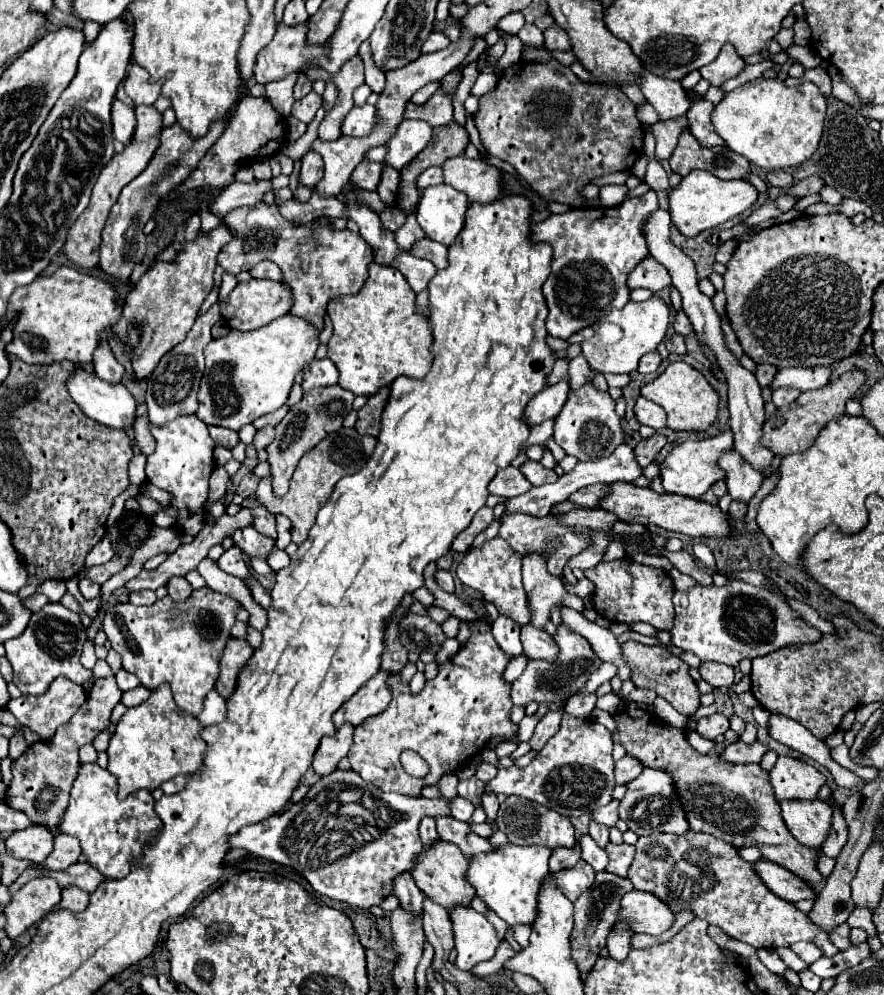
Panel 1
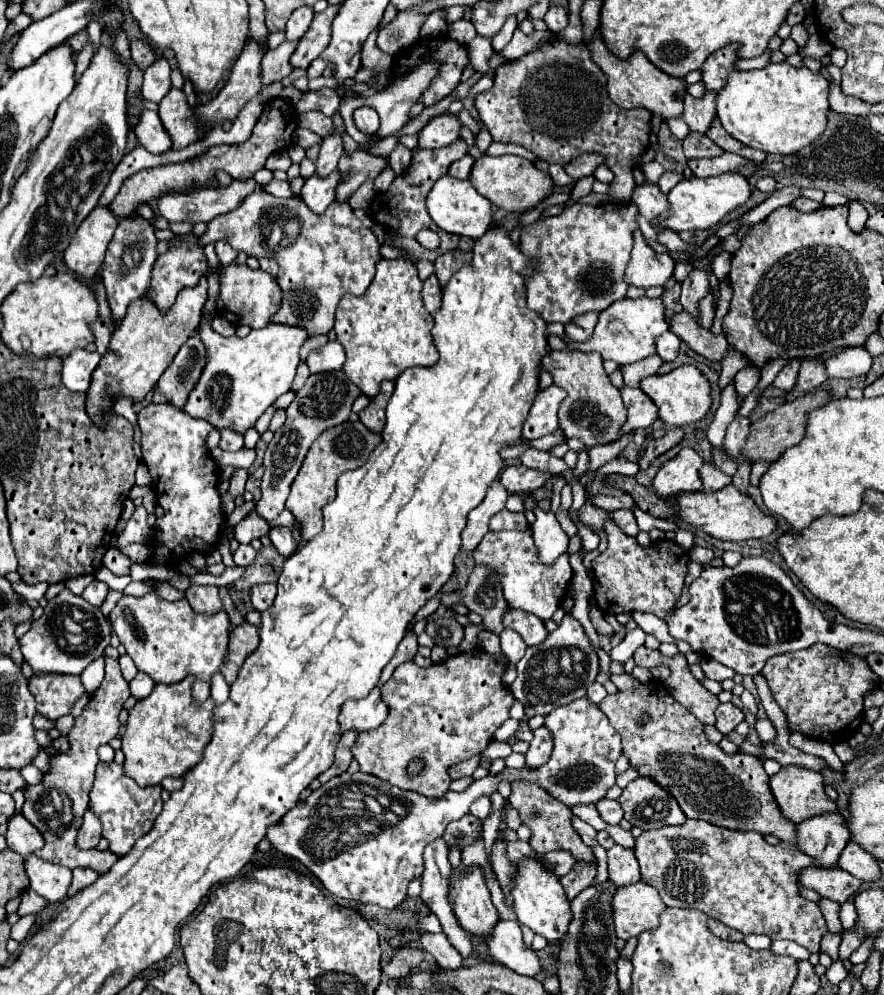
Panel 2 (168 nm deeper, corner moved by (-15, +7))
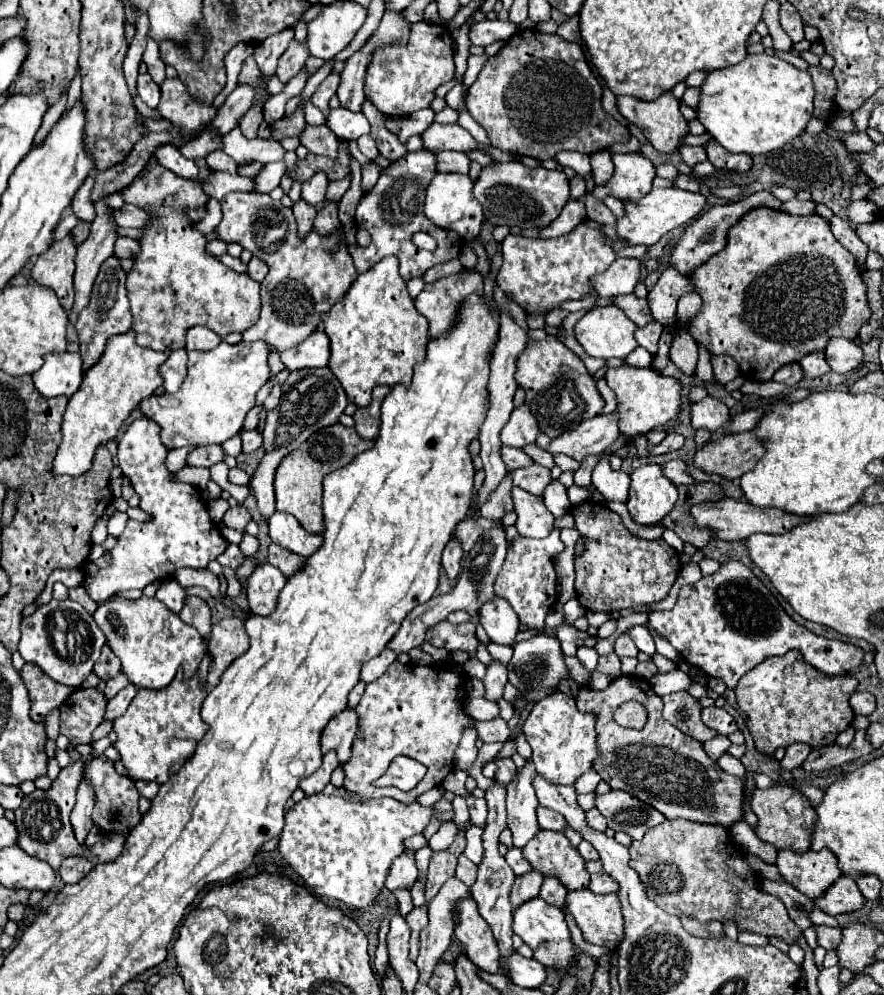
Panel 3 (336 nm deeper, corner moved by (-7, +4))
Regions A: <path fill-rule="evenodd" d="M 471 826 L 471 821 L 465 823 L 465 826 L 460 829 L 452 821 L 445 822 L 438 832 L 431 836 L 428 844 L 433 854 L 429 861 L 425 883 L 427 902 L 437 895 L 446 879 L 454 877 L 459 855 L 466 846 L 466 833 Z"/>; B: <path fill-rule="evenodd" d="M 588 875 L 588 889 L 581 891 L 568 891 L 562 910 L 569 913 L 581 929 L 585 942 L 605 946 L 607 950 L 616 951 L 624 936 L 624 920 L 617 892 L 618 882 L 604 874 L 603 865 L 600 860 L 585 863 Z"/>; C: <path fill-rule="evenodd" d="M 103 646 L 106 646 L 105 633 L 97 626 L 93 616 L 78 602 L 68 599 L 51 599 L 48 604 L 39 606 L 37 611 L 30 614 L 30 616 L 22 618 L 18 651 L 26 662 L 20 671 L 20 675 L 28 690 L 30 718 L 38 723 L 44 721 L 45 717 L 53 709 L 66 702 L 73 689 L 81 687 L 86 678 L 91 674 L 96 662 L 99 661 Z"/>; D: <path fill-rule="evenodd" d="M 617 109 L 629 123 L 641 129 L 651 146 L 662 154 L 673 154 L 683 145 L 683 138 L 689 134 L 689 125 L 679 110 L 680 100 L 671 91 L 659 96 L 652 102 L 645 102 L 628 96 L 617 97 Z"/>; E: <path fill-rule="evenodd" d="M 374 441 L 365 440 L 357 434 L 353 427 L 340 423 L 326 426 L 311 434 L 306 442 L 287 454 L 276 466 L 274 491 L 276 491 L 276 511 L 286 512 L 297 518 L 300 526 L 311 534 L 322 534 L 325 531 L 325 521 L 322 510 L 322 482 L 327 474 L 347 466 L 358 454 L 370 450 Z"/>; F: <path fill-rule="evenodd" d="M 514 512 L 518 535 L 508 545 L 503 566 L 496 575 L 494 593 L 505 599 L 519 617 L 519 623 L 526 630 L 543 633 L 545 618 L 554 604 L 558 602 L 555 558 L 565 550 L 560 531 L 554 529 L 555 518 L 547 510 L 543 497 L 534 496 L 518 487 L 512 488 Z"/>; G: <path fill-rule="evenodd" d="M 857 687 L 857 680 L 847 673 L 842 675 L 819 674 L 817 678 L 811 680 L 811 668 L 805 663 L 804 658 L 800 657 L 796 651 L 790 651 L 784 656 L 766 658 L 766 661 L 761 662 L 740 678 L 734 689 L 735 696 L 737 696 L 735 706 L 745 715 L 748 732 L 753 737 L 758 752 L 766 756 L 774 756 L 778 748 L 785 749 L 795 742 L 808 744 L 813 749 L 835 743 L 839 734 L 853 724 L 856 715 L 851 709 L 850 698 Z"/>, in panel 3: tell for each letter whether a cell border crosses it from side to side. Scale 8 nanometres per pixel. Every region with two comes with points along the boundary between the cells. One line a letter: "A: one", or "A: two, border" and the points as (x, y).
A: two, border (458, 829), (454, 840), (445, 849), (433, 851)
B: two, border (588, 890), (594, 893), (616, 893)
C: two, border (26, 663), (34, 663), (52, 679), (68, 685), (72, 689)
D: one
E: one
F: two, border (554, 529), (541, 538), (518, 535)
G: one

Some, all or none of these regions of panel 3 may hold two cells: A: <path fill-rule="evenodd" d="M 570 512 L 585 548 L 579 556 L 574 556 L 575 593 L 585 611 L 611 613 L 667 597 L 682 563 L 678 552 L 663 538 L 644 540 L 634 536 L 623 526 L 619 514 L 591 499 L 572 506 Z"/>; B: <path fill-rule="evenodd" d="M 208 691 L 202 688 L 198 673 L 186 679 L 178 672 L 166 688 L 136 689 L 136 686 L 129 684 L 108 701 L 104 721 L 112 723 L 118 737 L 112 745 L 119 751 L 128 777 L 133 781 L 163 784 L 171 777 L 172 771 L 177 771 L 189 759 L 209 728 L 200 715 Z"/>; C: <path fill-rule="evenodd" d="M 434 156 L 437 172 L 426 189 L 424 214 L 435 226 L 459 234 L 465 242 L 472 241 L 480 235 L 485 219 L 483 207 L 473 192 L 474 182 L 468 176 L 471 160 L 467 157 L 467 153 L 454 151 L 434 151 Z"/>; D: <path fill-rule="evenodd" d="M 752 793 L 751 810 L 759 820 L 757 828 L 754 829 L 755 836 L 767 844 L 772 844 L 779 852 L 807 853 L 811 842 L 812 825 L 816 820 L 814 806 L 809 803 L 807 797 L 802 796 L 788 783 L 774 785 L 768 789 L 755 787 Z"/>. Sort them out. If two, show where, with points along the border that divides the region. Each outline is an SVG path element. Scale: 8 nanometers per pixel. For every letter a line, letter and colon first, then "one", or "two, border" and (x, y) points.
A: one
B: two, border (137, 689), (125, 711), (112, 723)
C: two, border (437, 172), (457, 171), (467, 175)
D: one

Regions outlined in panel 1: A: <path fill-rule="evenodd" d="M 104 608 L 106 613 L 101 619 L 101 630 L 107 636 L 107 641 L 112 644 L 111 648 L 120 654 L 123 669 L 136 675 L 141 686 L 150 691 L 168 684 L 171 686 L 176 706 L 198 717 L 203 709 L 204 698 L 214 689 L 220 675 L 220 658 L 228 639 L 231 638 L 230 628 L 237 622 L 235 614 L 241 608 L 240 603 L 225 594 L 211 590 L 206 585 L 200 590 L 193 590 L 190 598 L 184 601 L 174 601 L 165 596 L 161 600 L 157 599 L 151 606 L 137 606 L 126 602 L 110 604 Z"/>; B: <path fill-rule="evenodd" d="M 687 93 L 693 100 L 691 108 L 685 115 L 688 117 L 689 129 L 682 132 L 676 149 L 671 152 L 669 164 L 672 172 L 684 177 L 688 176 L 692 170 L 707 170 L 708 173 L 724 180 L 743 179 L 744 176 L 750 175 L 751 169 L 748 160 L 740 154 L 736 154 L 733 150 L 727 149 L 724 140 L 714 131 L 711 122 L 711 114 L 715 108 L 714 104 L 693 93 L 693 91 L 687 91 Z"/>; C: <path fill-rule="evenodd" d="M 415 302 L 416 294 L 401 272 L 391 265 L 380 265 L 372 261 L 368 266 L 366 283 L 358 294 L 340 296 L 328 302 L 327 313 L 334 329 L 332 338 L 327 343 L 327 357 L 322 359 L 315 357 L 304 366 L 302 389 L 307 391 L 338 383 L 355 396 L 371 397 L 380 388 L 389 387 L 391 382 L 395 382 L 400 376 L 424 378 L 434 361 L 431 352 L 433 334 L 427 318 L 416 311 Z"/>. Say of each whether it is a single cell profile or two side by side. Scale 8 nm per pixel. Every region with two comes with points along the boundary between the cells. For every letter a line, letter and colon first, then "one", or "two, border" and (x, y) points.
A: one
B: two, border (689, 129), (689, 133), (704, 147), (725, 146)
C: two, border (327, 356), (337, 370), (338, 382)

